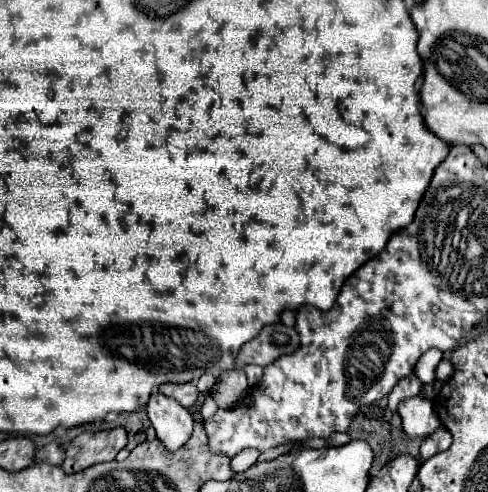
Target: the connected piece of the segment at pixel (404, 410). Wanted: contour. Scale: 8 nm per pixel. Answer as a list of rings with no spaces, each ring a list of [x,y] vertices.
[[[421,396],[407,398],[399,404],[397,410],[403,420],[406,437],[425,438],[441,426],[441,420],[433,410],[433,402],[427,398],[421,398]]]

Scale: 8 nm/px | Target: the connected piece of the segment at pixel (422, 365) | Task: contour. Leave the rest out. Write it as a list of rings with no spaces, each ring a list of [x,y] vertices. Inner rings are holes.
[[[431,348],[425,356],[421,356],[421,360],[417,362],[417,368],[415,368],[415,376],[423,382],[423,384],[433,384],[435,382],[435,370],[437,370],[437,364],[441,362],[443,358],[443,352],[437,352],[435,348]]]

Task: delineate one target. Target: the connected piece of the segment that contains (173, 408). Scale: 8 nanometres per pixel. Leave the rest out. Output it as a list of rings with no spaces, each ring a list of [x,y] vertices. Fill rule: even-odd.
[[[159,392],[151,394],[147,404],[147,414],[151,426],[157,432],[157,438],[169,452],[179,450],[189,440],[193,432],[193,418],[189,410],[177,404],[175,400],[169,400]]]

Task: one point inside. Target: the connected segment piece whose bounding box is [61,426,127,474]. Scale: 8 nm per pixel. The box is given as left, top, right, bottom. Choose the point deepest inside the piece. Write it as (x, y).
(88, 449)

